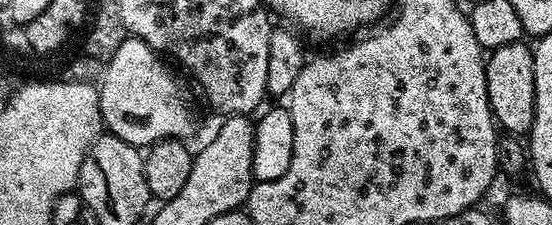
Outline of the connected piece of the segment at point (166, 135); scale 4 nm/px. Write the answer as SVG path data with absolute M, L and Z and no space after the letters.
M127 38L120 50L116 50L116 54L105 61L106 73L98 88L98 105L102 111L103 125L108 129L109 135L118 136L135 146L149 146L157 144L159 140L185 141L186 136L193 134L194 112L186 105L186 96L182 93L177 78L162 63L163 57L137 38Z

